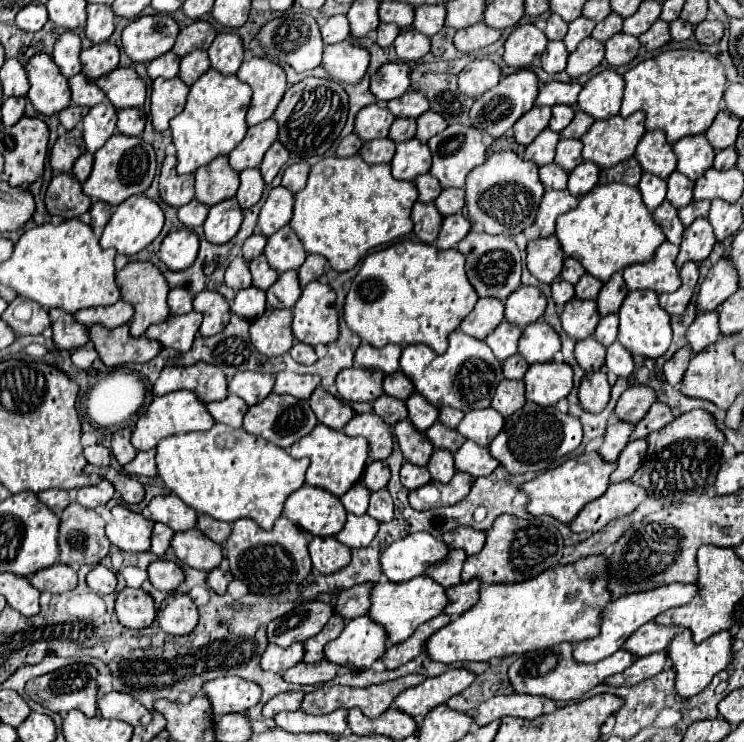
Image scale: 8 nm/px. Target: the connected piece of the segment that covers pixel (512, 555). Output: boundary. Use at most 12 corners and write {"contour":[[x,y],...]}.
{"contour":[[501,514],[461,580],[529,580],[559,564],[563,538]]}

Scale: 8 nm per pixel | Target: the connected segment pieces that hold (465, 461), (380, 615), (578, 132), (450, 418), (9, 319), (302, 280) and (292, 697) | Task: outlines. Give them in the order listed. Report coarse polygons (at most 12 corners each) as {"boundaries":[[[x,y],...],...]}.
{"boundaries":[[[467,440],[455,452],[455,468],[473,478],[489,476],[499,462]],[[425,574],[373,586],[369,616],[399,644],[445,610]],[[577,112],[561,138],[581,138],[591,128],[589,114]],[[441,408],[439,422],[455,428],[463,418],[461,410]],[[15,298],[1,320],[17,336],[51,326],[45,308]],[[307,256],[299,268],[299,284],[321,278],[327,260],[323,256]],[[283,692],[263,706],[273,718],[283,710],[299,710],[305,692]]]}

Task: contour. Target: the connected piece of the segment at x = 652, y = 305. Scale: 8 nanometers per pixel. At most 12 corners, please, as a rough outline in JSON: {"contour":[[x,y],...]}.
{"contour":[[653,290],[629,292],[619,342],[643,358],[671,344],[669,314]]}

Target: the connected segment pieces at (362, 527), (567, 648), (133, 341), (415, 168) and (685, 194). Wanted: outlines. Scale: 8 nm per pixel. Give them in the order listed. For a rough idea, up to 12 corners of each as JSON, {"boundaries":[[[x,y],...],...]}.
{"boundaries":[[[347,514],[335,538],[349,548],[371,544],[379,522]],[[573,642],[521,654],[515,692],[579,700],[637,660],[621,648],[583,664]],[[91,326],[105,366],[143,364],[161,352],[157,340]],[[417,138],[397,144],[397,180],[429,172],[431,152]],[[673,172],[667,200],[675,208],[691,204],[693,182]]]}

